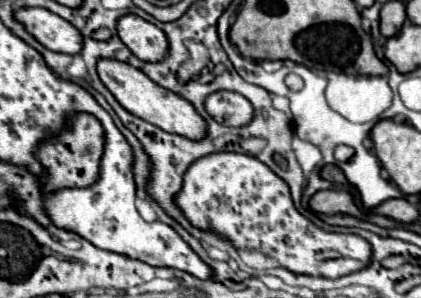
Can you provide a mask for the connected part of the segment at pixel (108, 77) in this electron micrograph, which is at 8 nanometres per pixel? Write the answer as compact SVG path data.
M99 59L97 61L97 75L103 81L103 85L111 91L111 95L119 101L119 105L123 109L127 109L129 113L169 131L169 133L177 133L189 139L201 139L205 137L205 121L203 117L193 109L193 105L189 101L185 101L183 97L159 87L157 83L153 83L143 71L117 61L117 59Z

